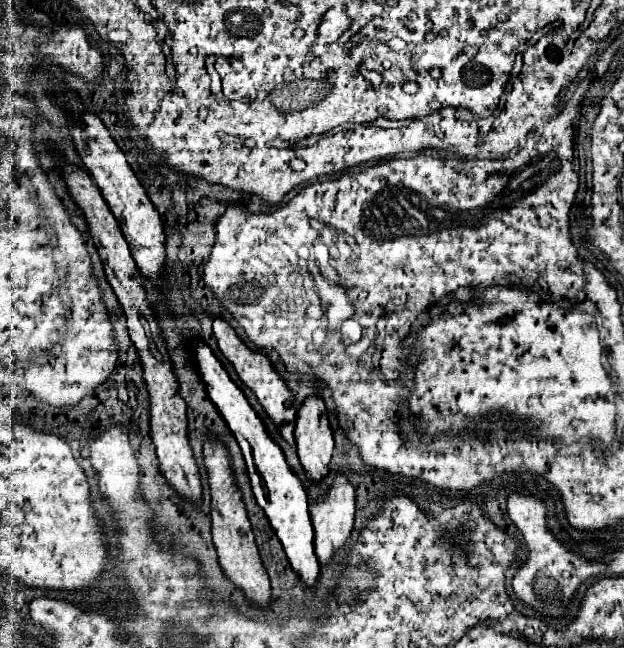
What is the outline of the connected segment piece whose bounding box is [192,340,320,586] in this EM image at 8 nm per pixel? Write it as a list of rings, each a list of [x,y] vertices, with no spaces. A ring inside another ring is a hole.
[[[194,340],[192,344],[194,344],[194,354],[196,354],[196,366],[202,374],[208,394],[242,448],[242,456],[248,466],[248,476],[250,476],[250,484],[252,484],[256,502],[266,512],[276,536],[280,538],[280,542],[284,546],[284,552],[286,552],[290,564],[300,574],[302,582],[306,586],[316,584],[320,564],[314,554],[314,528],[312,528],[312,520],[310,520],[310,512],[308,512],[308,496],[306,496],[306,490],[304,490],[300,478],[292,472],[292,468],[288,466],[288,462],[284,458],[284,452],[272,440],[264,422],[248,404],[244,392],[230,380],[228,372],[218,362],[218,358],[212,354],[212,350],[202,340]]]

